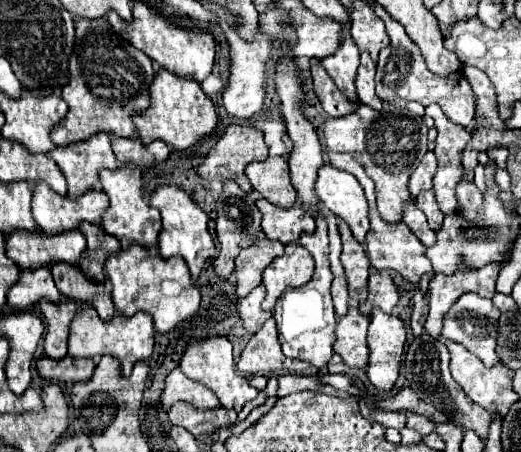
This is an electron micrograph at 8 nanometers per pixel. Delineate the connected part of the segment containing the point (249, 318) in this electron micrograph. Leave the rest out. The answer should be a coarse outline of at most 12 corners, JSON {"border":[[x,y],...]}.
{"border":[[265,285],[237,301],[239,317],[249,333],[273,315],[261,309]]}

